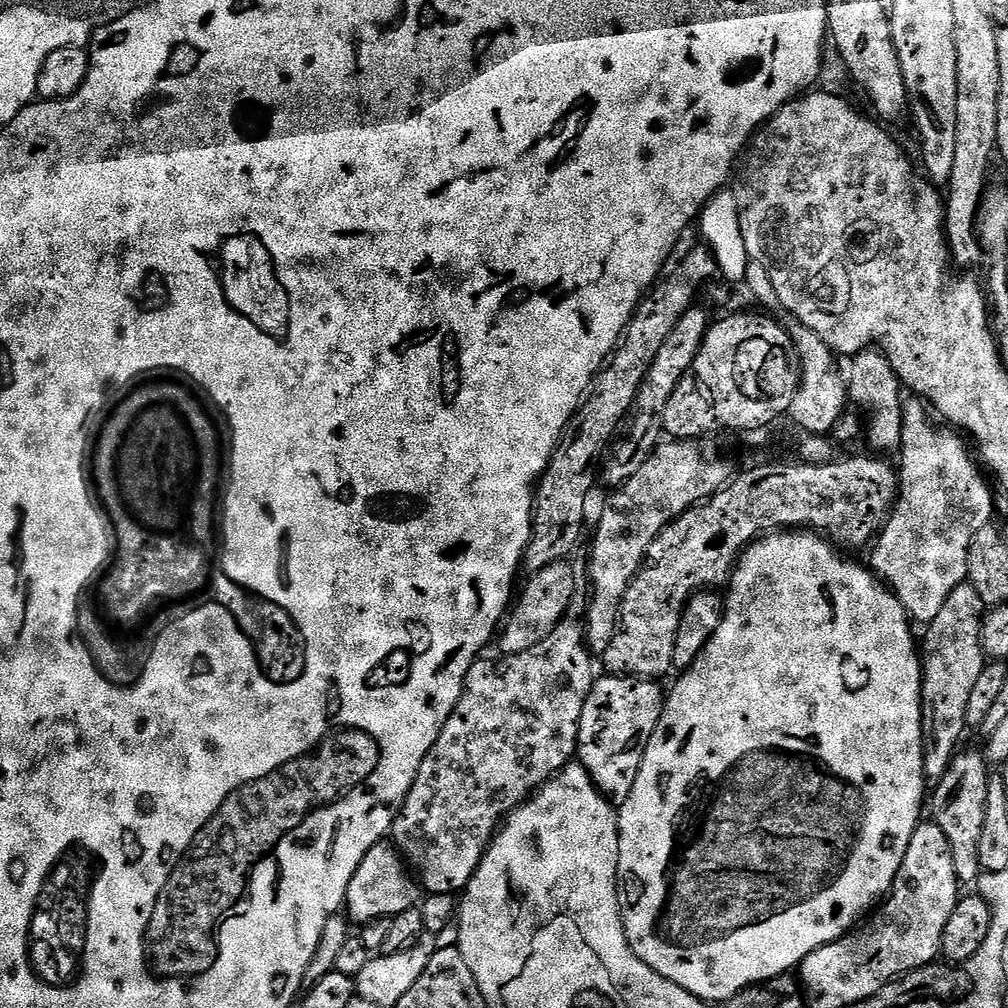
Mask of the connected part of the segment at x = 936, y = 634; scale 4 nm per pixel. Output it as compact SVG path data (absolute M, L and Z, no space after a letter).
M962 583L954 590L954 594L950 594L950 598L946 598L946 606L942 606L942 611L938 614L938 618L934 618L931 624L927 625L925 632L928 633L925 634L924 640L922 636L922 667L924 670L924 685L922 686L922 694L924 695L924 766L927 779L932 782L938 782L944 777L946 770L950 766L950 762L954 759L958 749L961 747L960 739L963 738L964 732L966 732L966 729L968 728L966 710L969 705L970 694L973 693L974 686L977 685L978 678L981 677L986 665L983 640L980 637L980 635L983 634L985 613L986 607L982 598L979 596L979 592L975 590L971 583Z

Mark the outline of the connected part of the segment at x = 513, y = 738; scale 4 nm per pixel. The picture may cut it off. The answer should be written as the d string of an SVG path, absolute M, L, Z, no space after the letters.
M573 563L572 573L574 574L576 592L572 596L572 601L562 618L562 622L558 622L558 626L549 636L542 642L538 642L538 646L534 646L522 654L501 655L500 660L481 658L474 662L474 666L470 666L468 676L464 679L462 698L458 698L450 718L442 726L442 730L438 734L438 742L434 742L434 746L430 746L430 754L426 754L426 758L422 758L422 766L414 778L414 786L410 790L406 802L400 807L396 821L392 823L391 839L399 848L400 855L404 857L409 869L418 877L425 893L446 894L447 896L463 893L464 889L468 887L470 878L478 870L482 858L488 853L488 847L492 844L492 837L496 835L505 817L515 812L521 804L528 803L539 792L542 785L551 780L552 777L557 776L566 765L573 763L574 757L577 755L576 743L578 742L578 726L582 722L582 706L586 706L586 698L592 687L596 685L598 664L597 661L596 664L592 661L594 653L586 643L586 617L590 599L589 565L587 563Z

